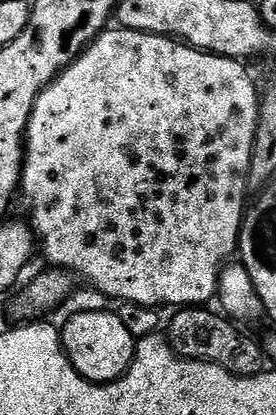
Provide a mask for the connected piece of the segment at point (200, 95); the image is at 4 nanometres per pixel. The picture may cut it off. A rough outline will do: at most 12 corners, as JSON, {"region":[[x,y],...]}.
{"region":[[112,26],[42,90],[53,269],[215,297],[260,113],[239,60]]}

